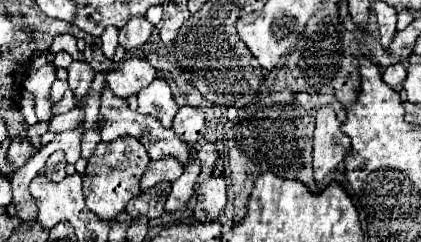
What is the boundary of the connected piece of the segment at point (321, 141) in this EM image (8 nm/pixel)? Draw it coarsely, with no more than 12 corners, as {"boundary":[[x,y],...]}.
{"boundary":[[332,107],[316,113],[314,179],[322,183],[348,155]]}

